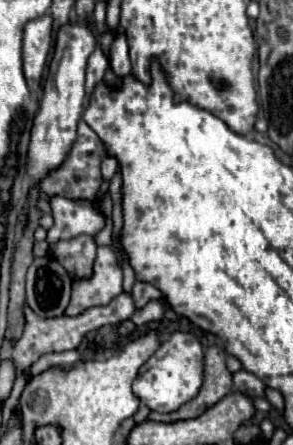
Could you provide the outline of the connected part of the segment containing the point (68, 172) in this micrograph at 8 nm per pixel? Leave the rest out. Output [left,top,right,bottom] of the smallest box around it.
[39,122,103,200]

